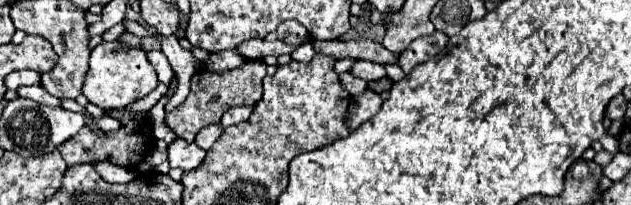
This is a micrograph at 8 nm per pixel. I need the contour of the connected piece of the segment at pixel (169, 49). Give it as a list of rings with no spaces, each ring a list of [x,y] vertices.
[[[158,37],[160,43],[162,43],[162,53],[168,57],[172,69],[176,71],[178,75],[178,91],[168,99],[166,103],[166,111],[172,111],[176,109],[178,105],[184,103],[184,99],[188,97],[188,91],[190,91],[190,79],[192,75],[198,71],[198,61],[192,57],[192,53],[184,47],[180,47],[178,43],[178,37]]]

